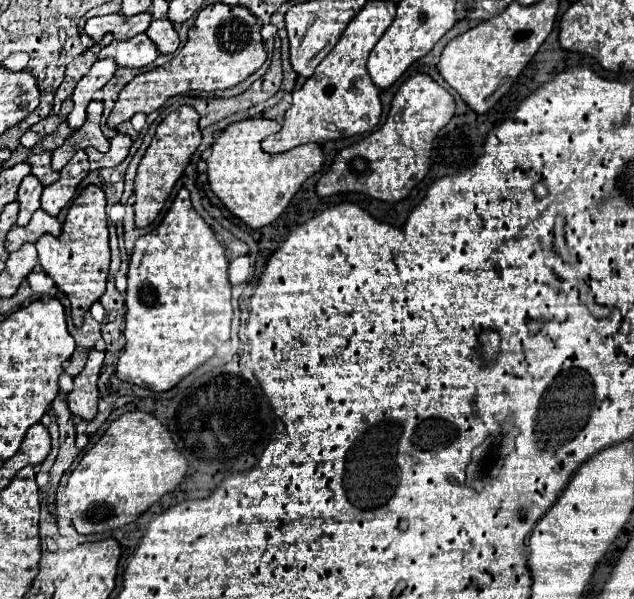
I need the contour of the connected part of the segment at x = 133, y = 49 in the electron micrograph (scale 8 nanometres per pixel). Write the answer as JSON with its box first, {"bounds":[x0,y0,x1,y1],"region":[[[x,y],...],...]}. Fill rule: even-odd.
{"bounds":[98,33,158,67],"region":[[[140,33],[128,41],[112,41],[108,47],[102,47],[98,53],[100,59],[112,57],[122,67],[146,67],[158,57],[156,45],[148,39],[146,33]]]}

